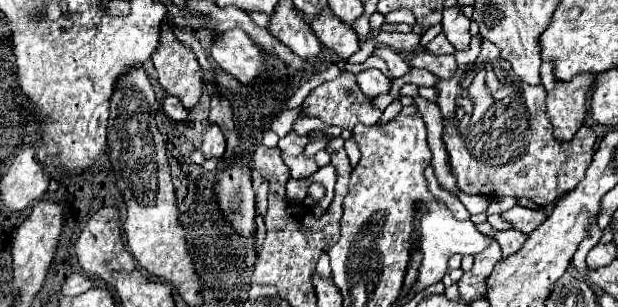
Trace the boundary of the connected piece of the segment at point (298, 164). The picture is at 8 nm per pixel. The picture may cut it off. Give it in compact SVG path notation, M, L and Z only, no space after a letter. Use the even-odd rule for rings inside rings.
M290 131L286 137L282 137L278 141L278 147L282 149L282 155L284 155L284 161L286 165L290 167L290 173L294 179L302 179L302 177L310 177L318 167L314 163L314 159L306 159L302 157L302 149L306 147L308 143L308 137L306 135L296 135L294 131ZM302 171L302 173L298 173ZM302 175L302 177L298 177Z

